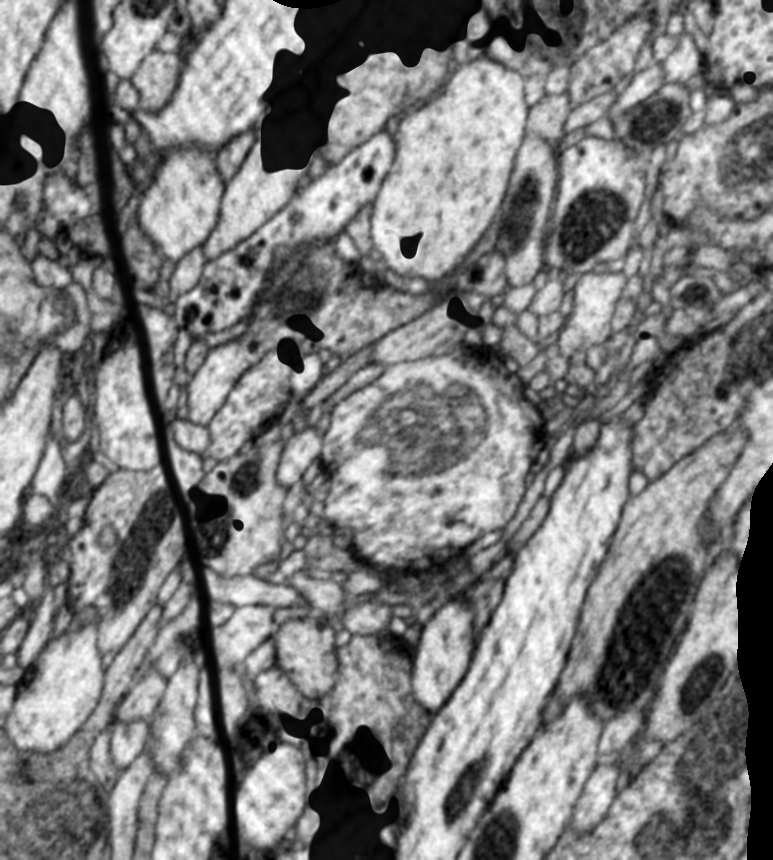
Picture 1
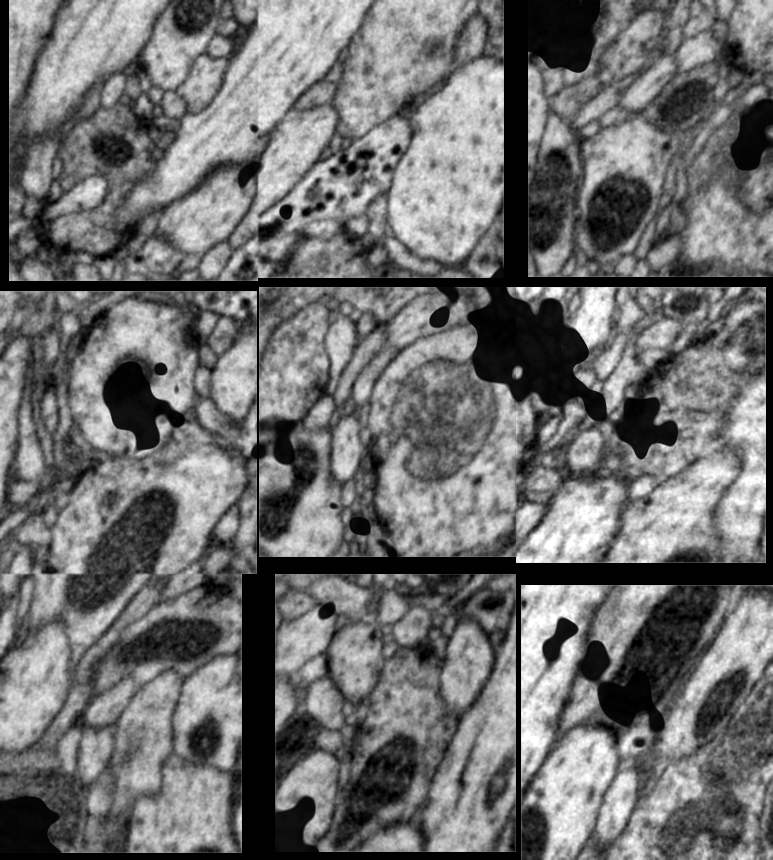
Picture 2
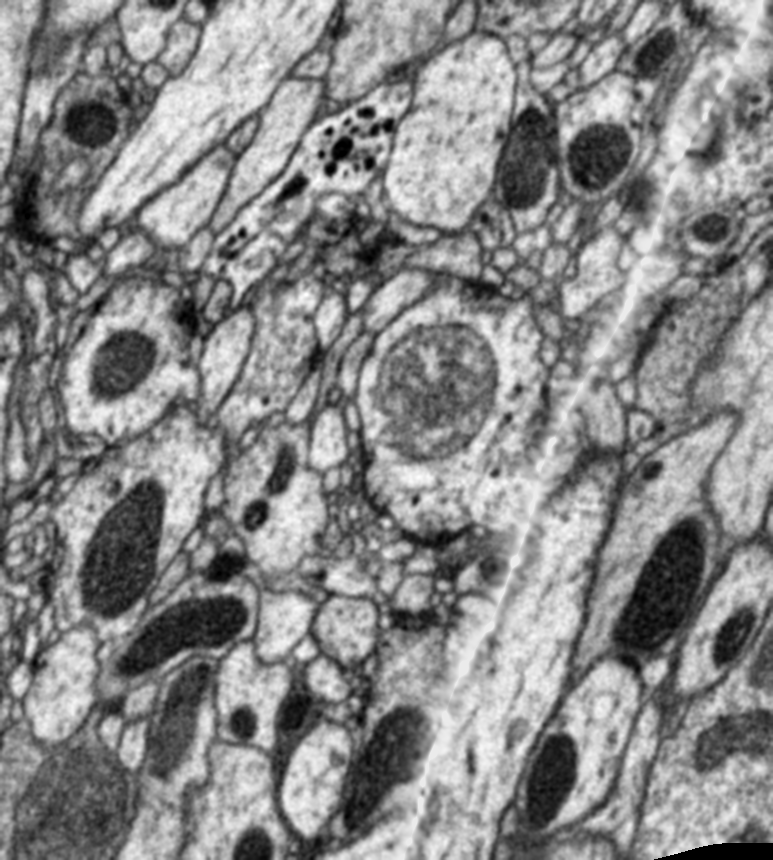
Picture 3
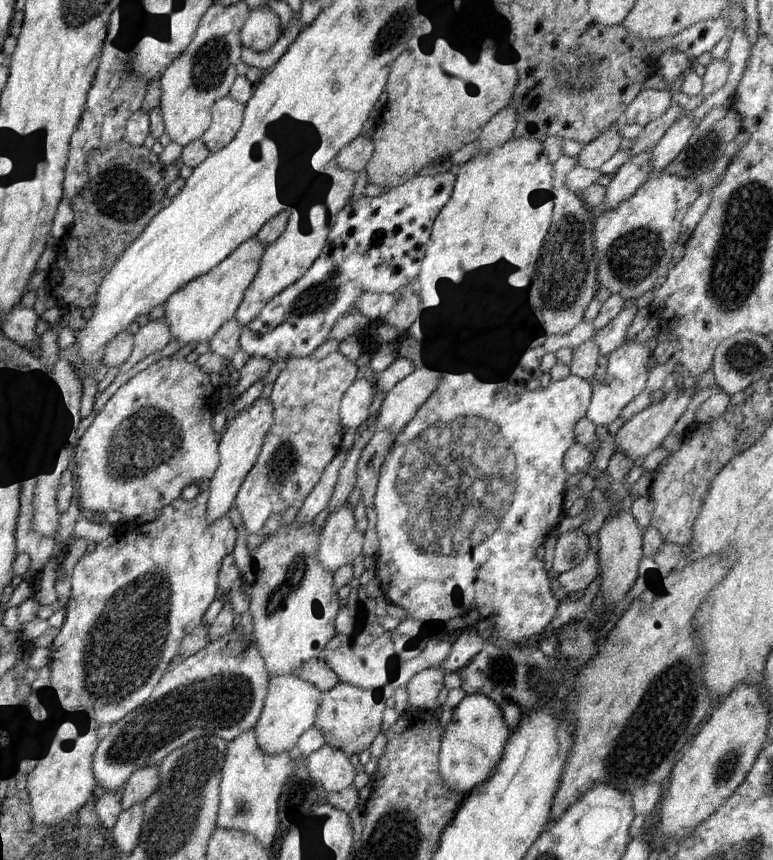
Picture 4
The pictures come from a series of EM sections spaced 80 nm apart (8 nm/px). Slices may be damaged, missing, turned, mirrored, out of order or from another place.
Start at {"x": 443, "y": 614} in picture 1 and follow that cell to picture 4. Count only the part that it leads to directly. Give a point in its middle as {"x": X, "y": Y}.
{"x": 474, "y": 741}

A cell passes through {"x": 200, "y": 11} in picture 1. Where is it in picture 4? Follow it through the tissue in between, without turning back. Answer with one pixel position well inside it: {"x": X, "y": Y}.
{"x": 262, "y": 29}

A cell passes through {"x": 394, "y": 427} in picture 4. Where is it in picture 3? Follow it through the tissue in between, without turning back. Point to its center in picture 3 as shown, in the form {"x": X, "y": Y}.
{"x": 399, "y": 293}

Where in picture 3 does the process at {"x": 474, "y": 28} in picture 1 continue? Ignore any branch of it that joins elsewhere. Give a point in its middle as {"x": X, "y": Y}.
{"x": 461, "y": 24}

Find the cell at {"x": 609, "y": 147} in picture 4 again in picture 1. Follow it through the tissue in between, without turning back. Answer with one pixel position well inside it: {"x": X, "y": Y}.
{"x": 547, "y": 119}

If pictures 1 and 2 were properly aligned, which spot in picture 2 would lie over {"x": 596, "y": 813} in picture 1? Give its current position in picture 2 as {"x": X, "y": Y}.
{"x": 623, "y": 808}

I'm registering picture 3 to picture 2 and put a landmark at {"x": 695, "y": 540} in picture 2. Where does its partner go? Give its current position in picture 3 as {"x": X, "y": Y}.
{"x": 705, "y": 497}

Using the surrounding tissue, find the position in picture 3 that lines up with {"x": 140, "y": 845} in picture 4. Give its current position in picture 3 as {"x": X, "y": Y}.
{"x": 140, "y": 769}

